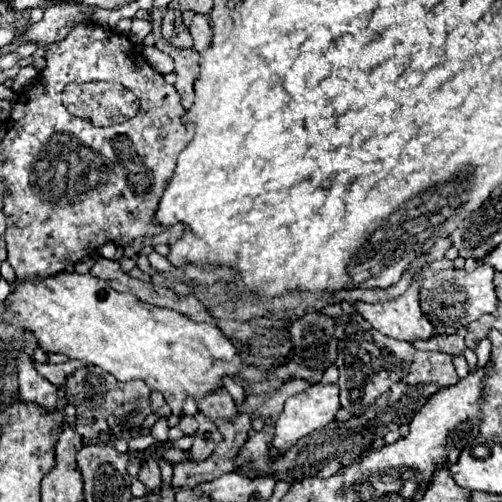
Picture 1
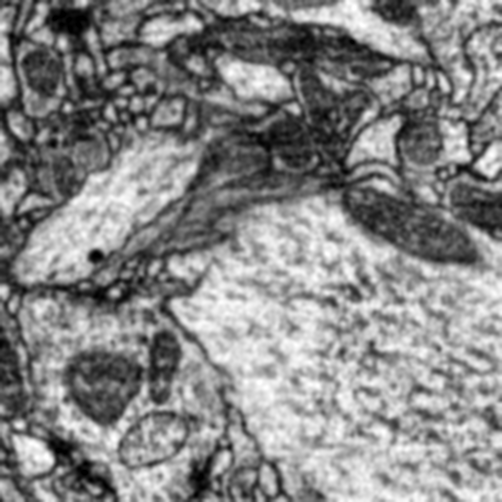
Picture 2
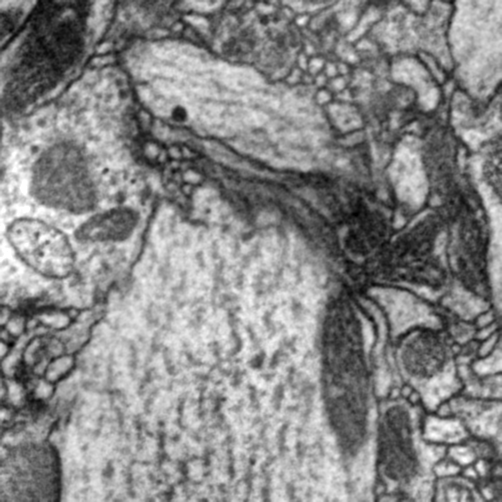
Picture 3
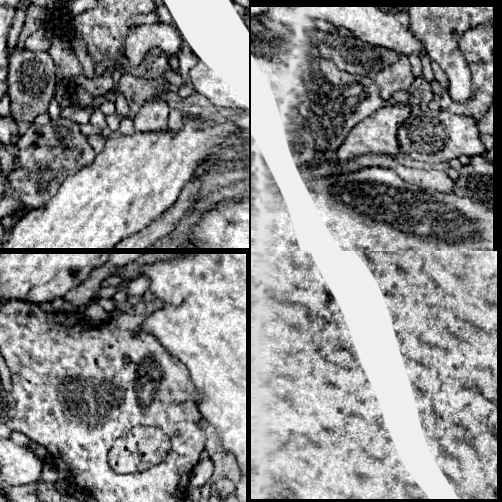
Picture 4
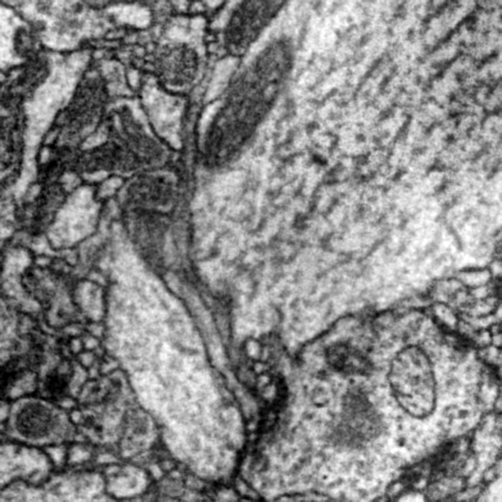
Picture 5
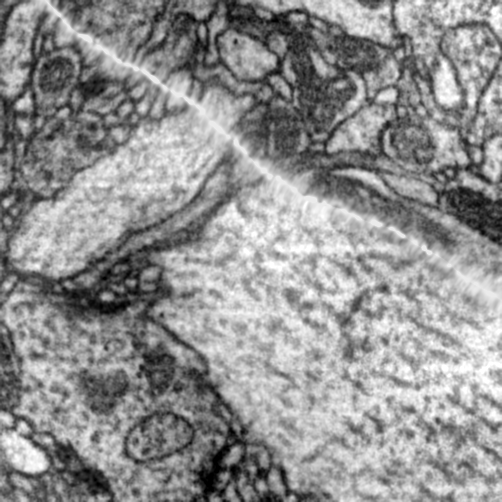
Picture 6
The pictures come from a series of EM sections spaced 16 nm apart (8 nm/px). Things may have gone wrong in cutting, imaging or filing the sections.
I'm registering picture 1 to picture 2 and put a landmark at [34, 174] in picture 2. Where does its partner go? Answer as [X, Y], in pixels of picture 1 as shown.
[63, 399]

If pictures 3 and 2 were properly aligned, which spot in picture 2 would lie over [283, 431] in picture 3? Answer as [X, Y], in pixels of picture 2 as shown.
[424, 307]

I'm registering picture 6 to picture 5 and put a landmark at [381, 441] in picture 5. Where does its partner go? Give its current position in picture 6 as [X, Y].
[90, 417]

